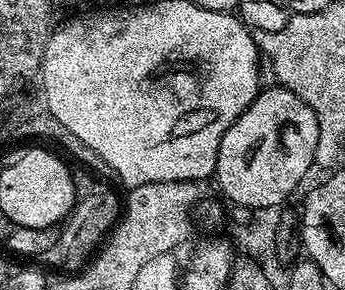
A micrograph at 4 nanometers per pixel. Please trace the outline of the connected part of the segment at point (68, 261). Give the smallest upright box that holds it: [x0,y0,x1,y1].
[43,170,123,274]

